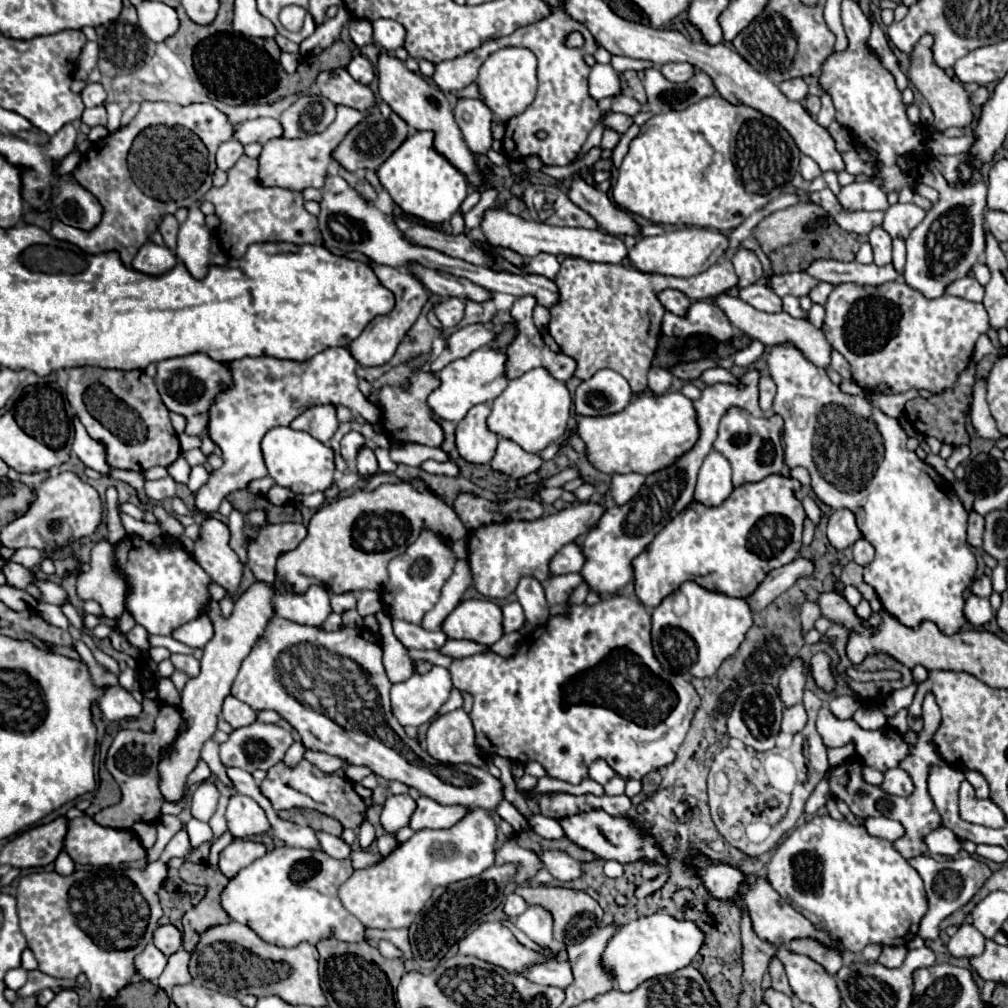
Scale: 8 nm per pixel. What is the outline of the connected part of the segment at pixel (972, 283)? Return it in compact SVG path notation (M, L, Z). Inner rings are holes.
M960 278L952 286L948 286L948 294L970 300L970 302L982 302L984 288L974 280L974 278Z

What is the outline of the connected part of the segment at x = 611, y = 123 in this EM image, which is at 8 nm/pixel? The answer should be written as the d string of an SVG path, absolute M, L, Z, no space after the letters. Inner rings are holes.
M612 112L612 114L606 116L604 124L606 124L608 128L616 130L618 134L624 134L624 132L634 124L634 118L632 118L632 116L626 116L626 114L614 114L614 112Z

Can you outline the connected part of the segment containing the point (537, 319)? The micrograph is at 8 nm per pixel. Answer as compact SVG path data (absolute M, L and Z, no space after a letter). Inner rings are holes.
M544 306L534 308L534 324L540 330L540 334L548 332L548 322L550 322L550 310Z

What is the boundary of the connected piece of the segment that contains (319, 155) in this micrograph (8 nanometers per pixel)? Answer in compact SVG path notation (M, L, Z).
M338 106L336 120L320 134L312 134L308 138L300 140L286 140L286 138L272 138L264 144L262 154L258 158L258 182L262 186L278 186L286 190L304 190L308 186L312 188L322 188L328 174L330 166L334 162L332 150L344 140L344 136L364 118L358 110L352 110L348 106Z

